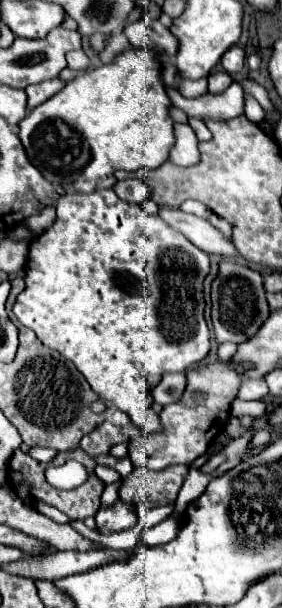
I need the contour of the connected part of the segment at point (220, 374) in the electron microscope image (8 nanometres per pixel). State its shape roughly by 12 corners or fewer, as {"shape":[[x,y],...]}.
{"shape":[[220,361],[186,371],[164,431],[128,445],[134,467],[190,465],[222,433],[238,375]]}

